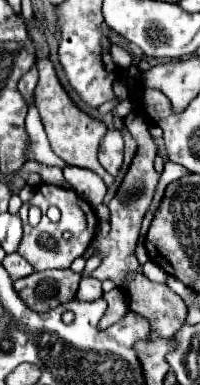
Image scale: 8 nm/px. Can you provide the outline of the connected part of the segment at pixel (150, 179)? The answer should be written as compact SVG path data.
M133 110L127 118L125 118L125 128L131 132L133 140L137 142L137 152L131 160L131 166L123 178L123 182L119 184L119 190L115 194L115 198L107 204L109 208L109 224L111 230L107 234L107 238L99 238L97 242L93 240L93 248L95 254L101 256L101 266L91 272L93 278L109 278L115 282L117 288L121 288L127 282L129 274L137 274L141 272L139 262L135 258L135 244L139 240L139 230L145 218L145 212L149 210L153 196L155 196L155 188L159 184L159 172L155 172L153 160L157 156L157 146L153 142L153 136L149 134L149 126L147 120L143 120L143 114L139 114L137 110Z

